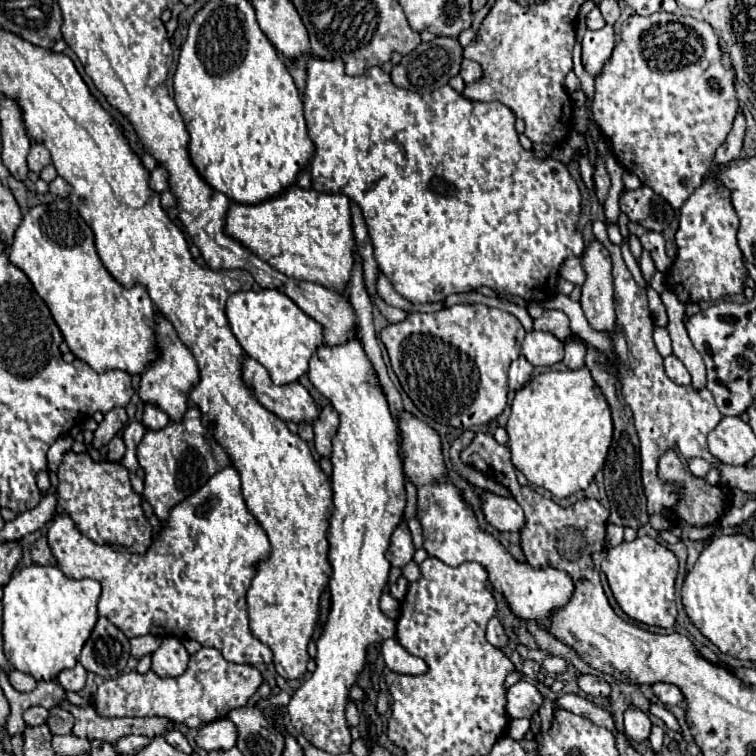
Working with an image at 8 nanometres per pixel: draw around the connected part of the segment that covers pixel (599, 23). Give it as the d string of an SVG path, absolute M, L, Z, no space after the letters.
M595 6L591 12L589 12L589 16L587 16L587 28L589 30L599 30L599 28L603 28L605 26L605 20L603 20L603 16L601 16L601 10Z

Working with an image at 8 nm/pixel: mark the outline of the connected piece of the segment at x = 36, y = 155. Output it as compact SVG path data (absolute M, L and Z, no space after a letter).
M33 144L27 156L27 166L31 172L41 172L47 164L51 162L51 154L47 152L47 148L43 144Z

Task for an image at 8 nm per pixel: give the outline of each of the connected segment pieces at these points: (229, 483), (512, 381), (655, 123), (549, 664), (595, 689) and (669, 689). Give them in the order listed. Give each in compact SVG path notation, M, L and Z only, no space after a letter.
M227 466L213 474L205 486L201 486L193 496L185 498L177 506L171 508L169 518L161 522L159 532L151 546L139 554L131 552L123 546L115 544L95 544L87 536L83 536L73 520L59 512L49 526L49 544L57 558L59 568L65 576L71 578L93 578L99 580L103 586L103 594L99 598L99 614L111 620L127 638L153 634L159 638L191 638L197 640L201 646L217 648L227 662L233 664L271 664L273 652L269 646L259 642L251 636L249 620L247 620L247 606L245 606L245 592L249 588L251 578L255 576L255 562L267 558L271 550L267 534L249 514L243 494L241 494L241 480L233 466Z
M519 356L517 360L513 360L509 366L509 390L511 392L521 390L529 382L531 374L533 374L533 366L527 362L525 356Z
M665 10L655 12L653 16L639 16L633 14L629 16L623 26L621 26L621 40L615 46L611 58L603 64L601 72L595 76L595 96L591 102L591 112L593 112L593 120L595 124L601 128L601 134L605 136L611 154L617 158L617 162L631 174L639 176L639 180L643 182L643 186L651 188L653 192L657 192L659 196L663 196L675 210L683 206L683 202L699 188L699 184L703 182L705 174L711 168L715 150L719 148L719 144L723 144L723 140L727 138L727 134L733 128L733 118L739 110L737 98L735 98L735 88L731 82L731 72L727 72L721 66L721 54L719 54L719 38L713 32L713 28L707 22L699 22L691 16L675 16L675 14L667 14Z
M547 656L547 658L543 660L543 668L545 668L549 674L561 674L561 672L567 668L567 664L565 664L565 660L561 660L561 658Z
M579 676L577 680L577 686L587 694L587 696L609 696L609 684L603 680L603 678L597 678L597 676Z
M653 684L653 694L667 706L667 704L681 704L683 702L683 694L679 692L679 688L671 686L671 684Z

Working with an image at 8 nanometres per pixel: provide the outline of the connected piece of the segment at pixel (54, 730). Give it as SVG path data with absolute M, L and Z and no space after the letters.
M54 707L49 710L46 724L53 735L67 735L72 733L74 718L70 712Z

